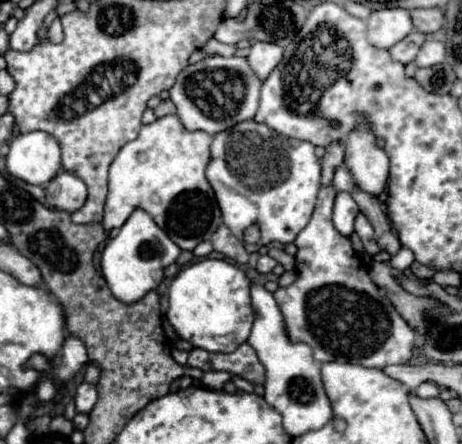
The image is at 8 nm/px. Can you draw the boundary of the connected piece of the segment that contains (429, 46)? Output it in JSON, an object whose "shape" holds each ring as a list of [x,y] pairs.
{"shape":[[[425,41],[415,59],[415,65],[417,67],[433,67],[443,61],[445,61],[445,45],[441,41]]]}

